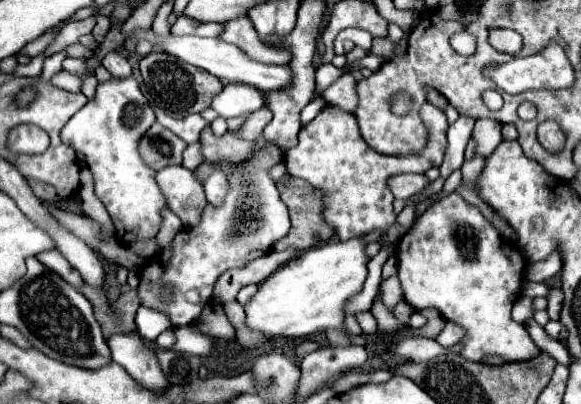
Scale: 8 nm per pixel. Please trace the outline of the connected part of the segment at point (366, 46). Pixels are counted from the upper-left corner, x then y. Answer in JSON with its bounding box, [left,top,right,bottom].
[335,28,373,54]

